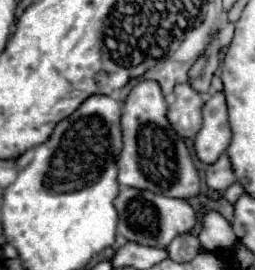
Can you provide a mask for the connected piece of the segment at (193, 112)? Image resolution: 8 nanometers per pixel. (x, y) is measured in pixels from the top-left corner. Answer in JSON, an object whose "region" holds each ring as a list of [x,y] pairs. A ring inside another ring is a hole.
{"region":[[[188,83],[184,85],[178,85],[174,89],[174,97],[176,101],[168,107],[168,121],[172,125],[172,129],[188,139],[192,135],[198,133],[200,125],[202,125],[202,105],[204,101],[196,101],[196,99],[202,99]]]}

